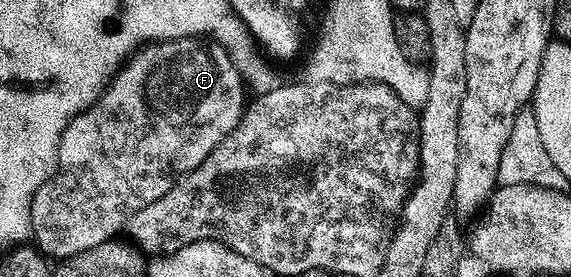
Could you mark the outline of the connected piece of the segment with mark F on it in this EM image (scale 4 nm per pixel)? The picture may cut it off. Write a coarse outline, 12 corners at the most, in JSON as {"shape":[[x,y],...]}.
{"shape":[[203,36],[148,43],[60,136],[45,258],[113,240],[246,110]]}

